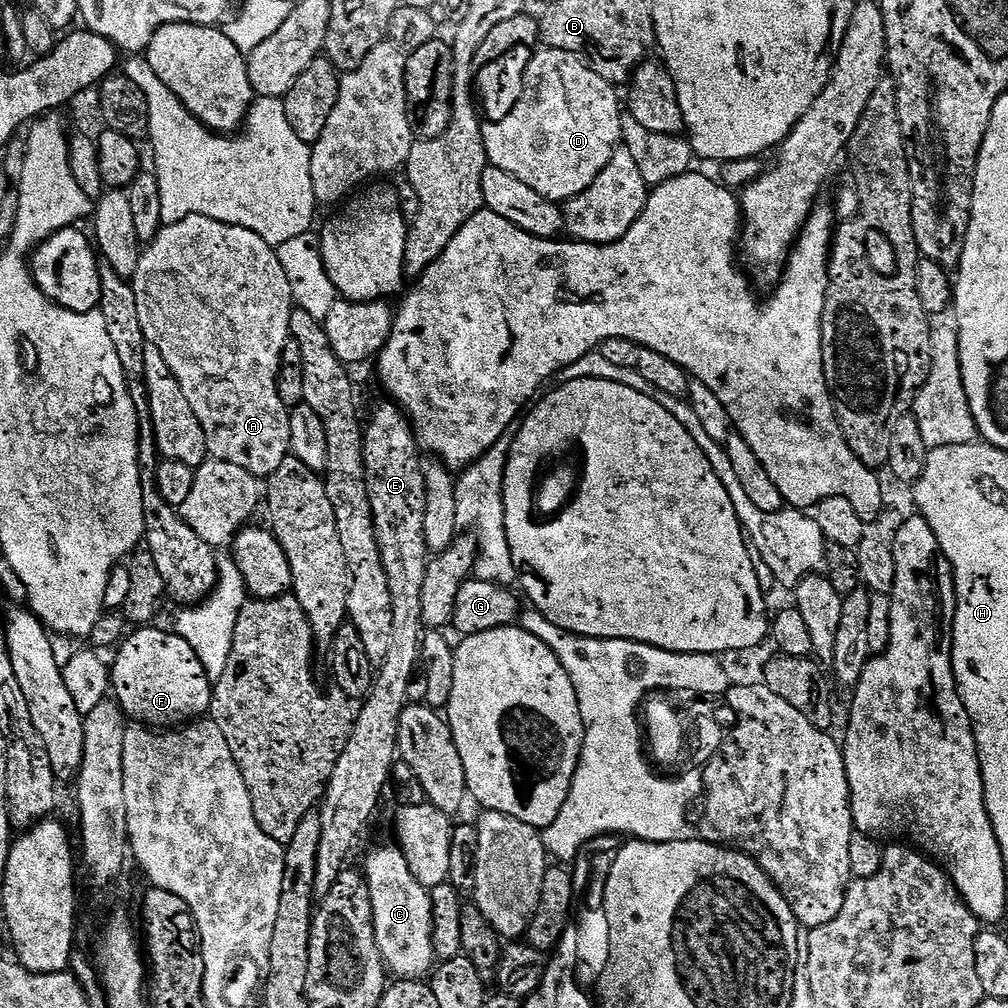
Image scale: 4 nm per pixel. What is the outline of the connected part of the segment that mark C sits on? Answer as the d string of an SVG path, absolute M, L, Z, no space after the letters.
M396 846L370 853L362 867L362 875L370 886L374 934L385 969L401 980L424 980L437 963L432 941L431 891L418 882L403 852Z

